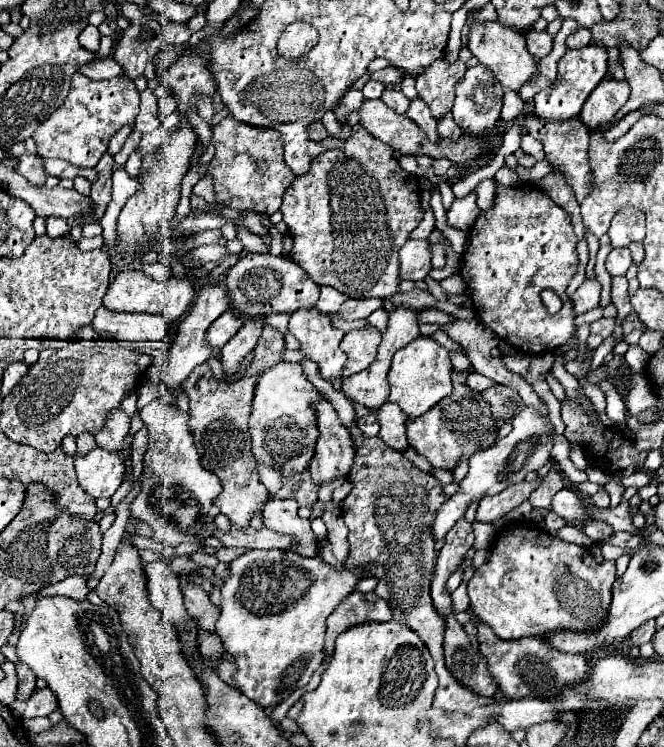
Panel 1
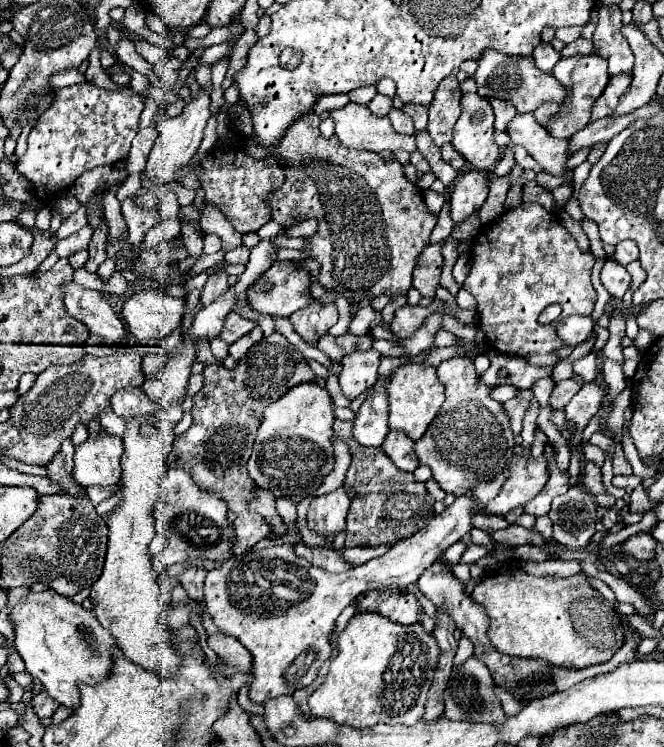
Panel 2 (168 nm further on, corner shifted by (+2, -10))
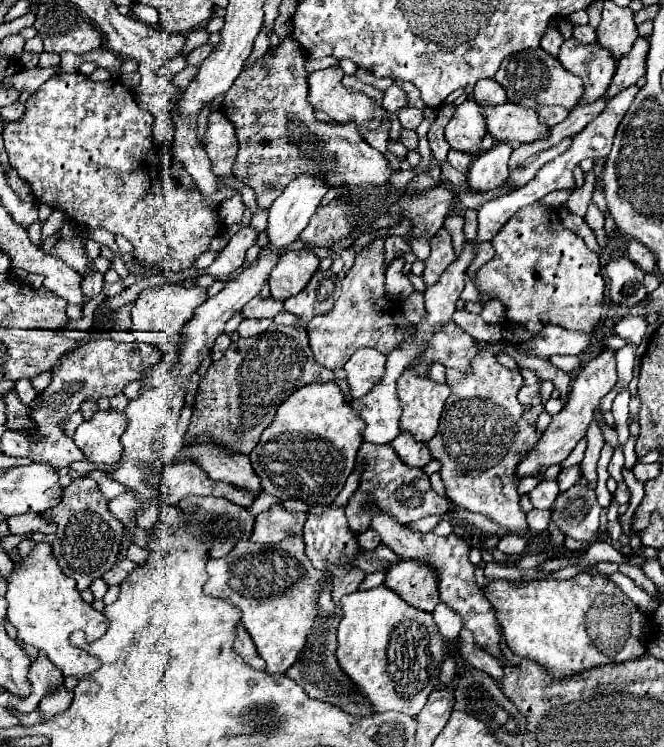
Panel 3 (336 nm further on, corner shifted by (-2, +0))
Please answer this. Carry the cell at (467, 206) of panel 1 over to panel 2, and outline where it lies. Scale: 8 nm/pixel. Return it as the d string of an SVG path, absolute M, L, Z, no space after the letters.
M472 170L460 176L454 184L454 192L450 196L450 216L454 224L466 222L470 216L478 212L488 196L486 172Z

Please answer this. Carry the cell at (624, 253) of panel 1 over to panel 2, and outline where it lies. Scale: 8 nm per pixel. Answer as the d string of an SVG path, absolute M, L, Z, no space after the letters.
M606 260L602 274L600 274L600 282L604 284L604 288L612 294L612 298L620 300L624 296L624 292L630 288L630 274L626 272L624 266L620 266L614 260Z

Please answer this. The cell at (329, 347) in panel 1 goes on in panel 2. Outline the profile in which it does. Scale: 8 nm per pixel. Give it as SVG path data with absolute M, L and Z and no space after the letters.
M316 300L310 302L304 310L298 310L288 318L294 326L294 330L302 336L304 342L316 344L320 336L324 336L338 320L336 306L320 306Z

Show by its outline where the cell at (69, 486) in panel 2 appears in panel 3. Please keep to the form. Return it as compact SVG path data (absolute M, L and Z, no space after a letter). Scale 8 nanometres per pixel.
M78 410L78 412L74 412L74 414L62 424L62 430L64 430L66 434L74 434L76 428L78 428L82 422L84 422L84 418L82 418L82 412Z

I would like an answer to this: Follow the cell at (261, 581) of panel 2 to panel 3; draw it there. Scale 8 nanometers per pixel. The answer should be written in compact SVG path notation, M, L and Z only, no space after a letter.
M290 536L280 544L260 546L250 540L242 540L226 556L206 564L208 582L204 592L220 598L228 598L242 610L242 624L248 630L258 654L266 662L268 674L284 674L296 660L316 620L318 592L324 572L312 568L312 562L304 554L304 540Z

